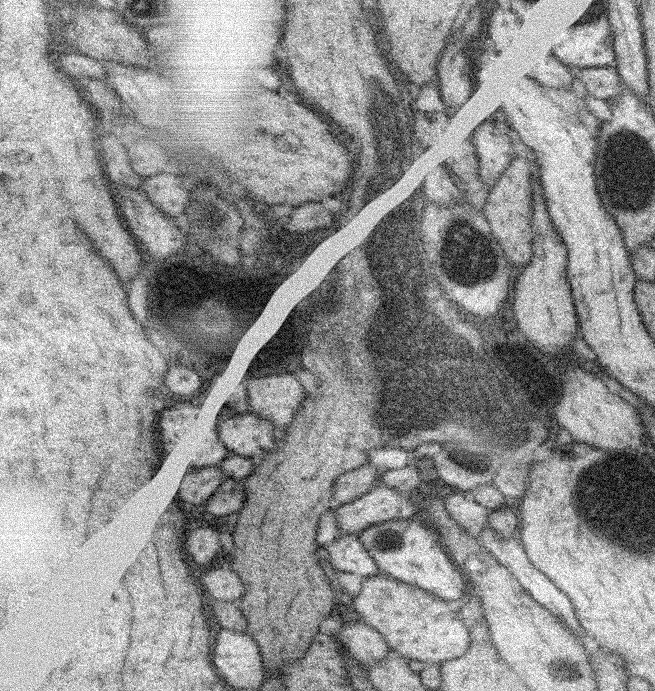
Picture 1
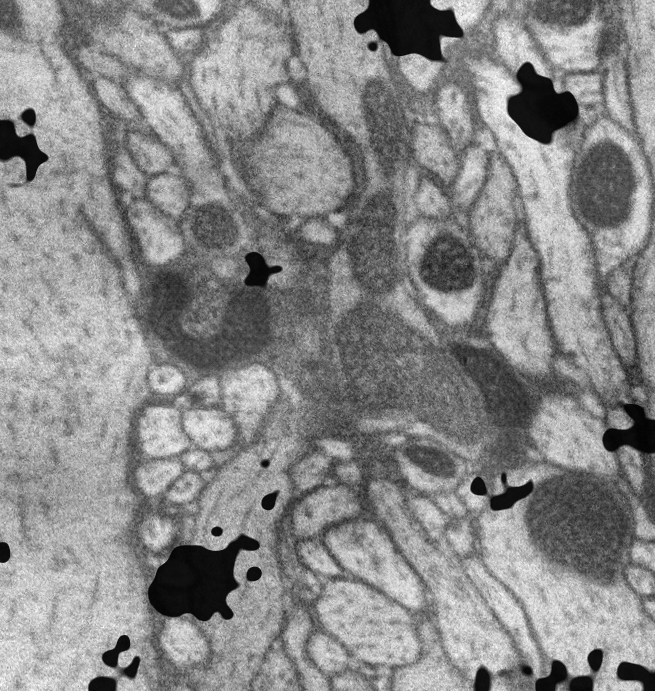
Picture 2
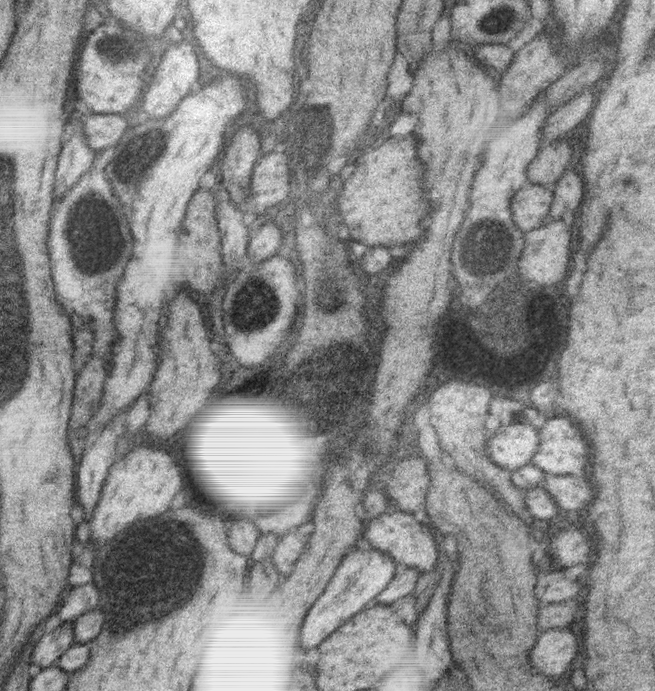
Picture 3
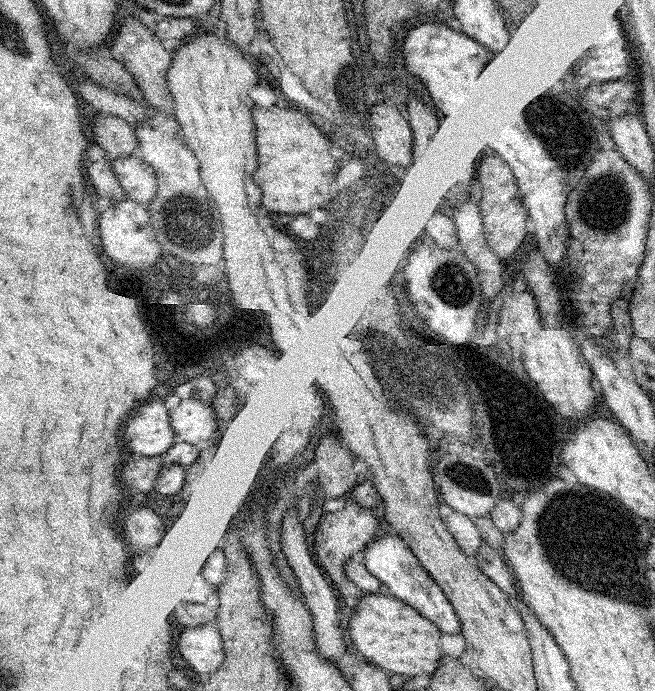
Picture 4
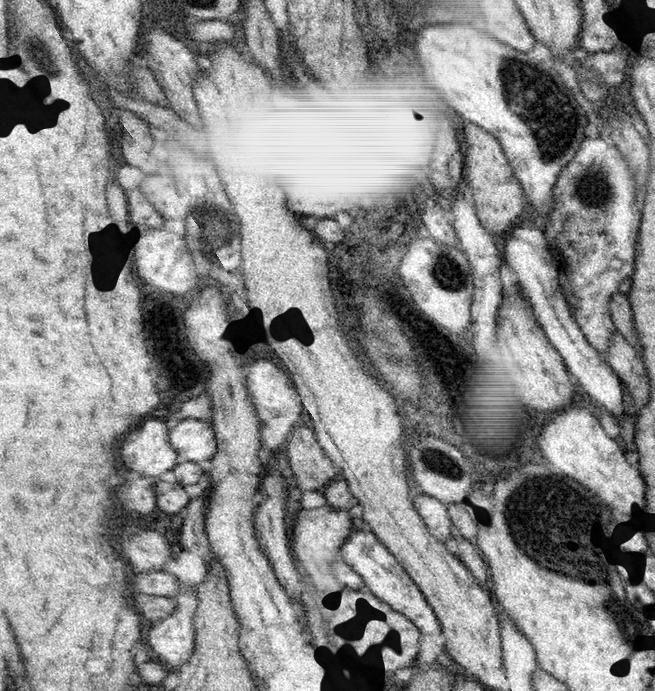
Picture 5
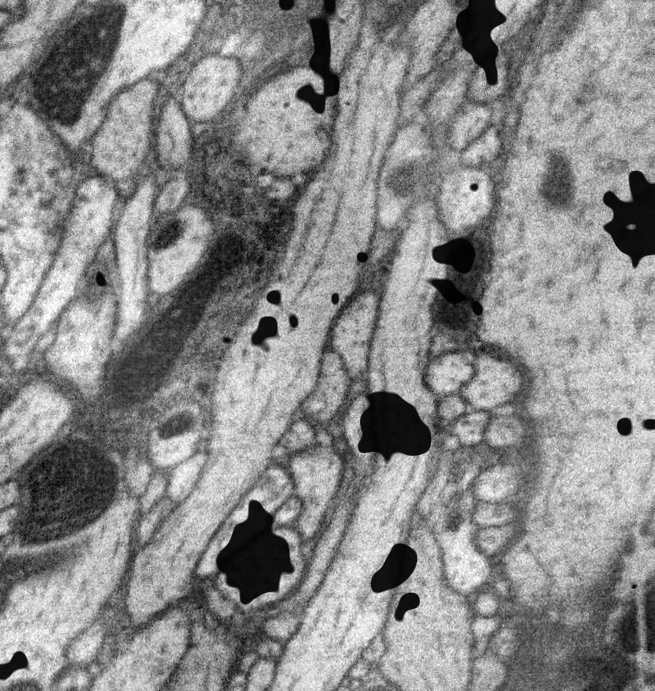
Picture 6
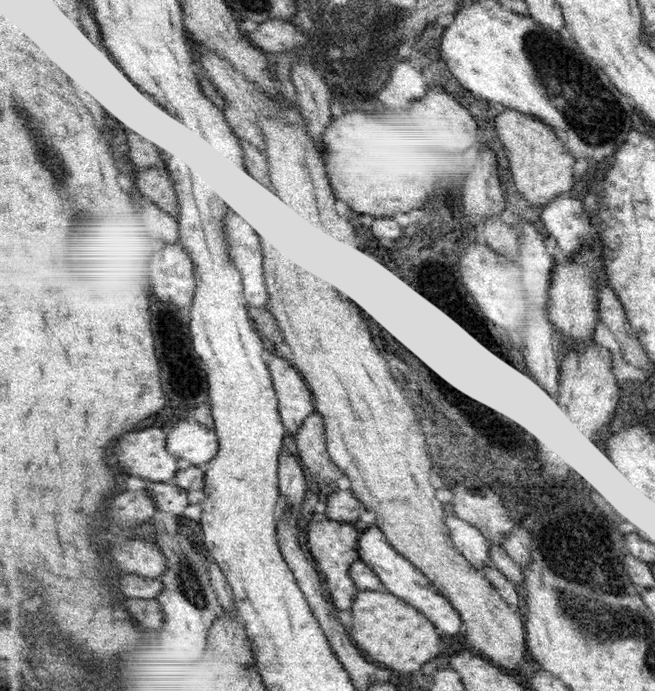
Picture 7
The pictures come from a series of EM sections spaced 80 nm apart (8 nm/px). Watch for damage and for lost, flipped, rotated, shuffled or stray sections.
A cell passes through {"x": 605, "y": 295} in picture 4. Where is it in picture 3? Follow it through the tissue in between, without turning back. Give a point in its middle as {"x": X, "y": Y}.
{"x": 87, "y": 240}

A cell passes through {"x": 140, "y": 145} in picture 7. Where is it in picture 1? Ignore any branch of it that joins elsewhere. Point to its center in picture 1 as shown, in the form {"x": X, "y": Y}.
{"x": 149, "y": 158}

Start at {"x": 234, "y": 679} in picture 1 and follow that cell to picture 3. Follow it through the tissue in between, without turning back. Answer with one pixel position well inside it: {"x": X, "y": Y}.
{"x": 555, "y": 648}

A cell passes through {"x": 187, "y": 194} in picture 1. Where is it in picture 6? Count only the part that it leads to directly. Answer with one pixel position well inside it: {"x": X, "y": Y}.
{"x": 472, "y": 118}

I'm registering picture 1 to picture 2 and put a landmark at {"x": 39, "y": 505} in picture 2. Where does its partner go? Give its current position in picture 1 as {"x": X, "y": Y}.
{"x": 52, "y": 506}

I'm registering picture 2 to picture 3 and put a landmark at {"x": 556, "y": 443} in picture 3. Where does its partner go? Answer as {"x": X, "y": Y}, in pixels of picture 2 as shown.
{"x": 158, "y": 430}

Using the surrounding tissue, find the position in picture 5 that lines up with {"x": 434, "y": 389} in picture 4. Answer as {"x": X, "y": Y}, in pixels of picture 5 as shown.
{"x": 403, "y": 371}

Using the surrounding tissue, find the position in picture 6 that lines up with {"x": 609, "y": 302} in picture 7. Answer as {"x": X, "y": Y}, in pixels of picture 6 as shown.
{"x": 60, "y": 279}

